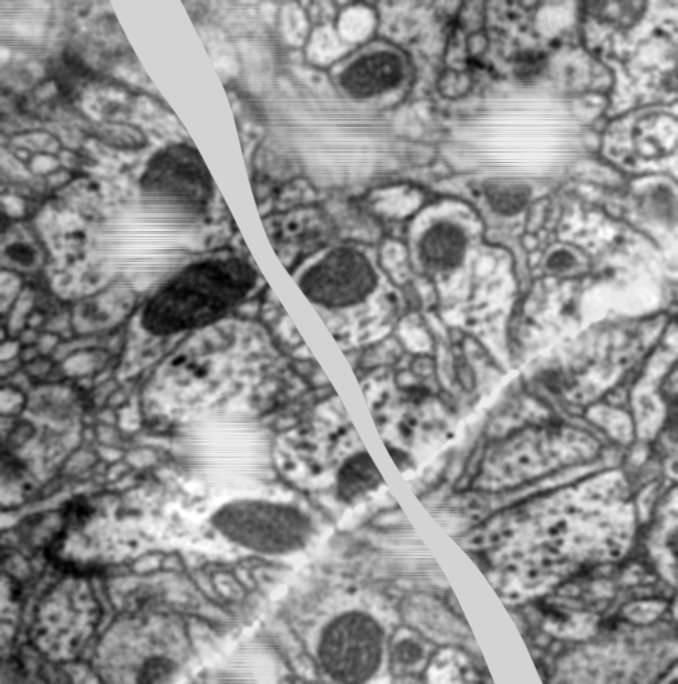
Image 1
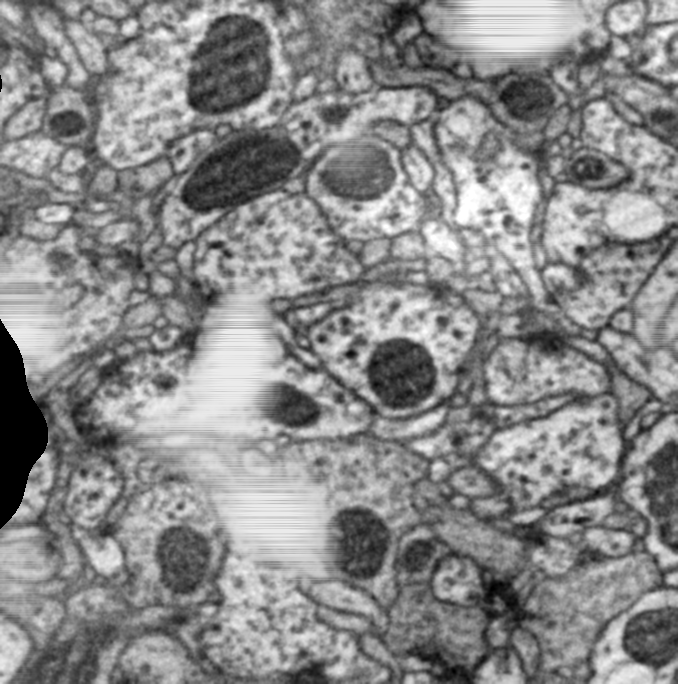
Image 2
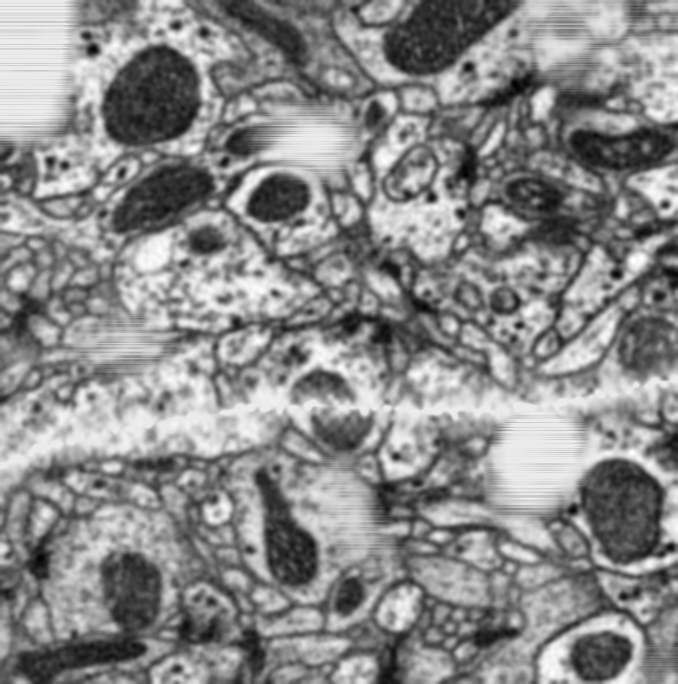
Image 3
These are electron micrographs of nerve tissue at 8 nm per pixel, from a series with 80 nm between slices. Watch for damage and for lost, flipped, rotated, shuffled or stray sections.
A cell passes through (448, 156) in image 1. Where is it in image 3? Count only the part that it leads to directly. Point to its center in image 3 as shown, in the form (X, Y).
(419, 99)

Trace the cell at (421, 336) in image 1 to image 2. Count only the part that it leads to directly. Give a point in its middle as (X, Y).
(440, 240)

